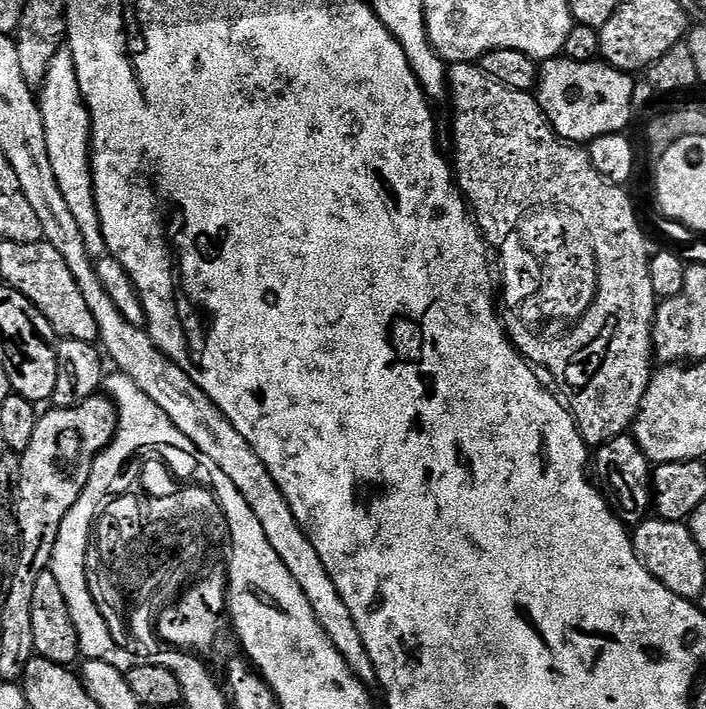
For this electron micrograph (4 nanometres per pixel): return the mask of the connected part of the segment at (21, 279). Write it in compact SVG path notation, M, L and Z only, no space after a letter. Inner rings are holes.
M46 242L17 244L7 250L7 283L30 302L34 302L38 310L42 310L57 337L93 343L98 336L94 314L90 312L90 306L86 306L86 298L82 298L82 290L78 290L78 282L74 282L74 274L70 274L66 258L62 258L62 254L58 254L54 246Z

